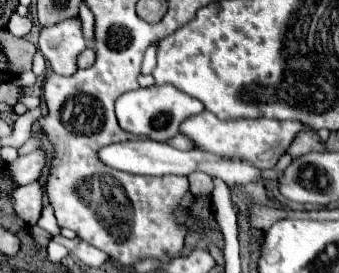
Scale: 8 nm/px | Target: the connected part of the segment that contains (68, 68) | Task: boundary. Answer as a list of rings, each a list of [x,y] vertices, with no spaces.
[[[71,18],[41,30],[39,52],[49,60],[53,72],[59,76],[73,76],[77,72],[77,56],[83,50],[85,40],[79,18]]]

